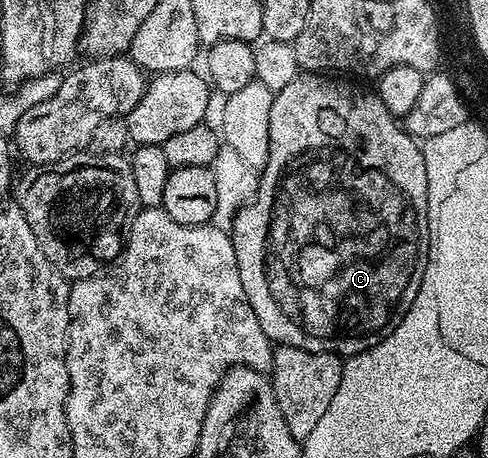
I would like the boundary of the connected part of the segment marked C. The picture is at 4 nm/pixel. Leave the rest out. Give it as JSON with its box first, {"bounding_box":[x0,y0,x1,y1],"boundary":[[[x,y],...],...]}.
{"bounding_box":[230,71,430,355],"boundary":[[[304,71],[294,79],[294,83],[286,83],[286,87],[275,90],[270,107],[268,161],[264,168],[259,170],[256,193],[241,209],[239,217],[233,221],[230,236],[234,243],[246,299],[269,341],[276,345],[289,345],[315,353],[355,355],[365,349],[371,349],[380,342],[381,337],[392,333],[394,327],[398,327],[410,303],[414,303],[418,287],[422,287],[422,279],[430,260],[428,192],[423,148],[402,127],[401,122],[393,117],[379,95],[375,92],[363,93],[344,81],[347,80]]]}

